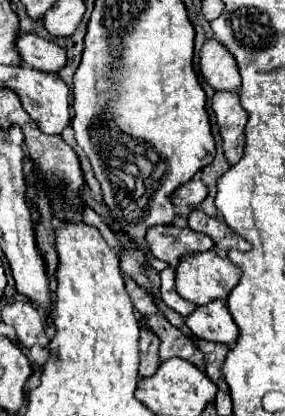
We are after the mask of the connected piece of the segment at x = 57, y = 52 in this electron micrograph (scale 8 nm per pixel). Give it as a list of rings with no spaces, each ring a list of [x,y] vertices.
[[[19,34],[17,36],[17,52],[25,66],[45,70],[45,72],[59,72],[65,64],[65,50],[35,34]]]

